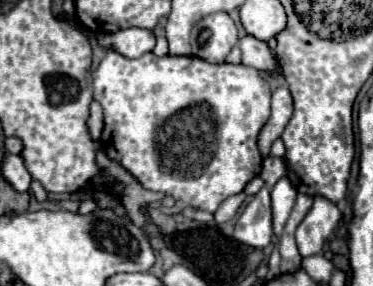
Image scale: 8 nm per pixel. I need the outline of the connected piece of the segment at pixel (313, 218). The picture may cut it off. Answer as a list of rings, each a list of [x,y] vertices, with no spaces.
[[[315,196],[313,208],[295,230],[297,248],[303,258],[315,256],[323,250],[323,244],[335,230],[339,218],[341,218],[341,212],[333,202],[329,202],[327,198]]]

